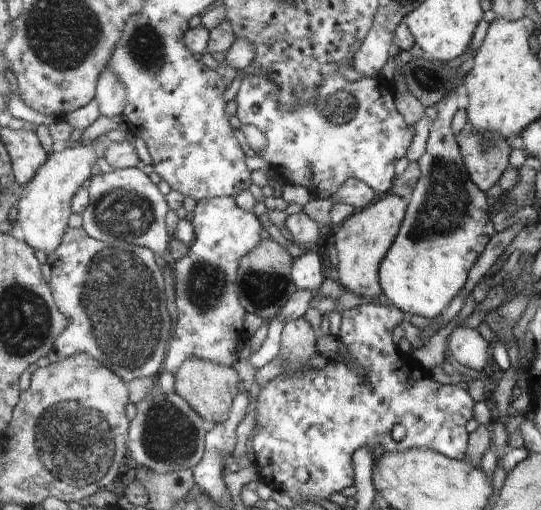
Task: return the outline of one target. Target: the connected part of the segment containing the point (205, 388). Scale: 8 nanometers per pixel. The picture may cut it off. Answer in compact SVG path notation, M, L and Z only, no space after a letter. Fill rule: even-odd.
M188 359L185 360L185 363L182 363L174 376L176 380L175 392L186 400L205 421L212 424L222 422L218 421L218 418L224 412L228 414L234 396L239 393L236 390L238 376L236 376L236 370L232 370L232 366L227 367L200 359Z

